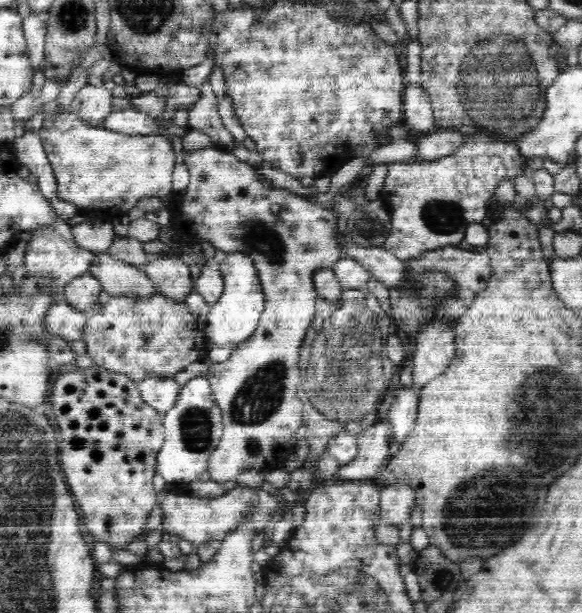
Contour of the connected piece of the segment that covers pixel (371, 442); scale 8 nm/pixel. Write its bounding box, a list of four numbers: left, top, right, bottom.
[335,422,391,480]

